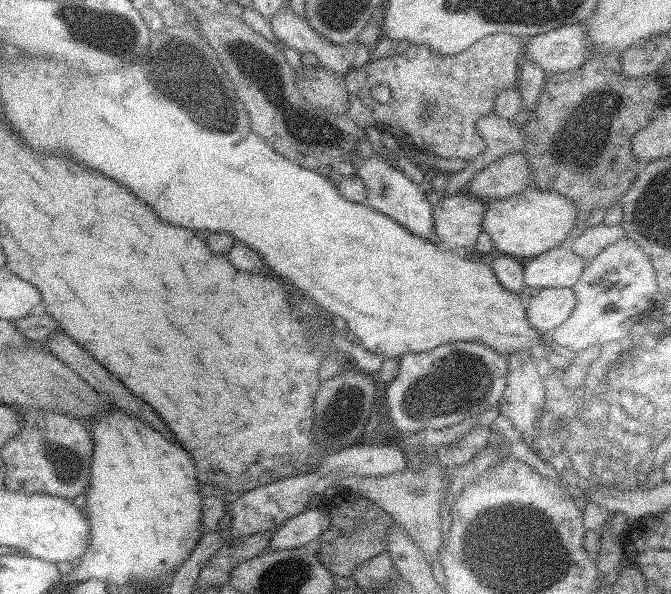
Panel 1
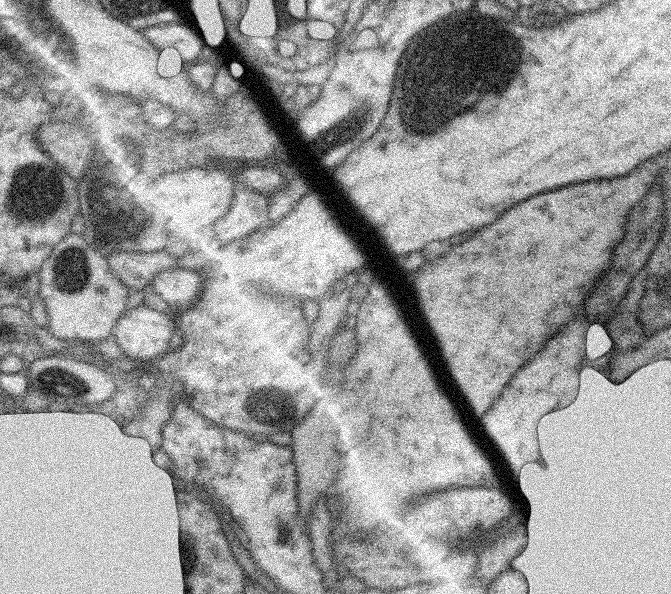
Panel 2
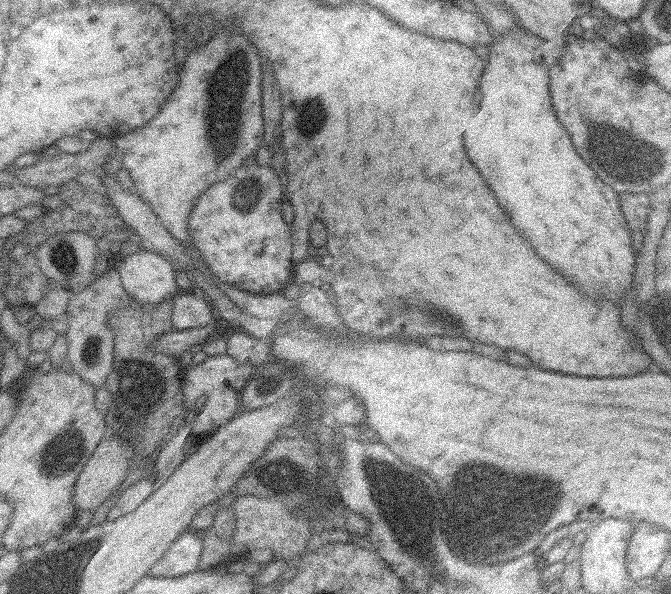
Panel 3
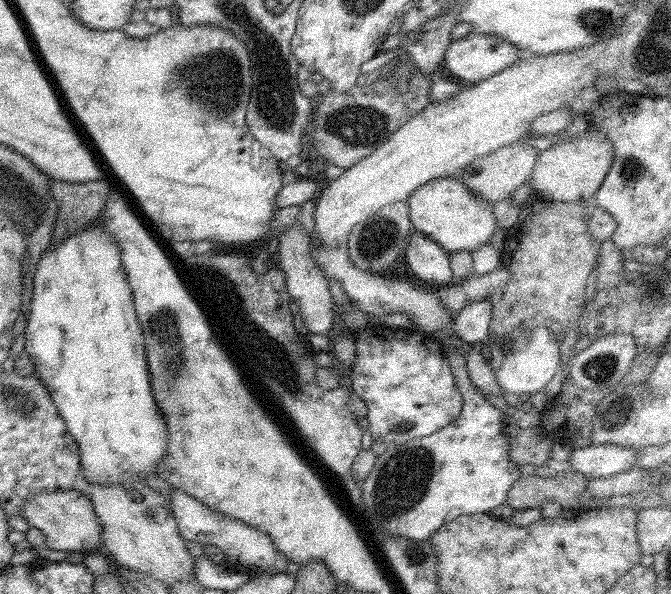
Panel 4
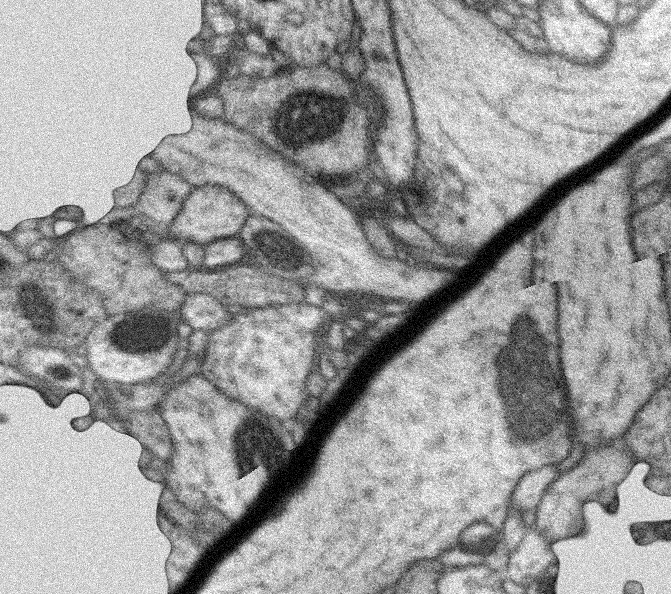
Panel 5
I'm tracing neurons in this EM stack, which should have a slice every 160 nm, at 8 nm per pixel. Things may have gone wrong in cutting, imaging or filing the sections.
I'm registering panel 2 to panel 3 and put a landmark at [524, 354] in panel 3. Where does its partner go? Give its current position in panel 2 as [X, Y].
[487, 232]

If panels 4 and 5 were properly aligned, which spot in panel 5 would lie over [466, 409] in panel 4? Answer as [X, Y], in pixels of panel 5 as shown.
[196, 384]

